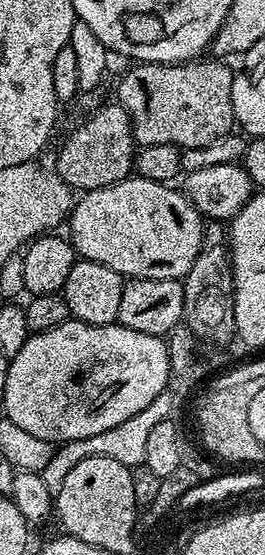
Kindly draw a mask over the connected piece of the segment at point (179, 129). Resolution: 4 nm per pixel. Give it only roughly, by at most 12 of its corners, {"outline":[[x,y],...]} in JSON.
{"outline":[[141,62],[119,78],[139,146],[230,135],[232,67]]}

